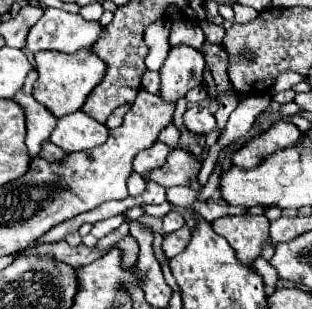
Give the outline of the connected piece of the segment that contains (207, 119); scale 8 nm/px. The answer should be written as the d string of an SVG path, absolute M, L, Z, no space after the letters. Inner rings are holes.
M191 107L183 115L185 127L197 135L207 135L217 127L213 113L207 107Z

